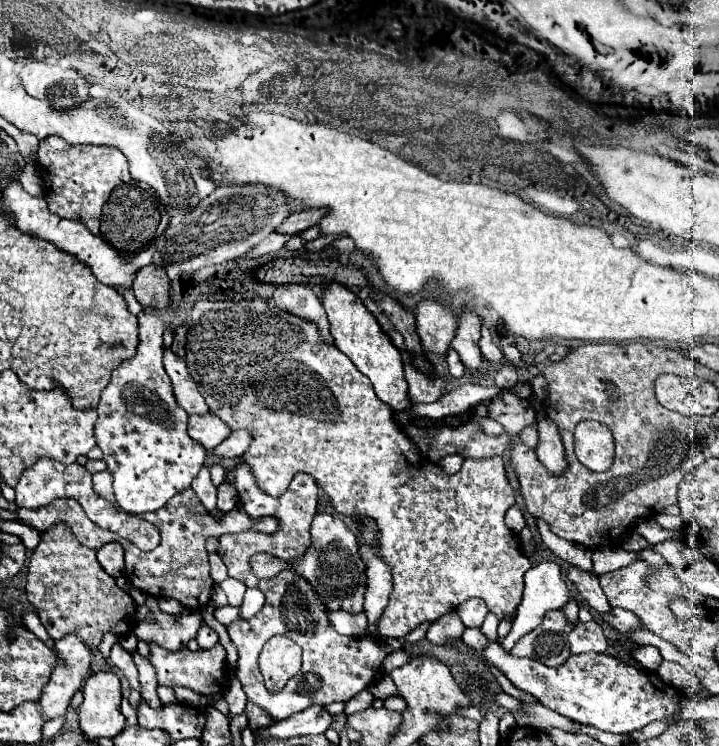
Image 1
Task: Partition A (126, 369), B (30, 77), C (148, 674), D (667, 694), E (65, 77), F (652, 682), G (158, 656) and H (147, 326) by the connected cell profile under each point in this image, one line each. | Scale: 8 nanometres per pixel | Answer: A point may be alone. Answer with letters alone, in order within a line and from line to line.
A H
B E
C
D F
G

